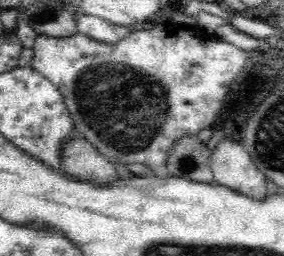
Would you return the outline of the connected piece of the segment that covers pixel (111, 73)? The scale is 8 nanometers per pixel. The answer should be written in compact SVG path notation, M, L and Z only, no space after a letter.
M198 27L143 28L133 31L115 46L99 43L81 34L71 38L39 36L33 50L31 67L61 90L81 137L112 164L139 163L147 169L148 176L154 177L159 175L159 169L167 171L167 161L175 145L215 127L224 96L245 61L245 51L241 48L209 36Z

